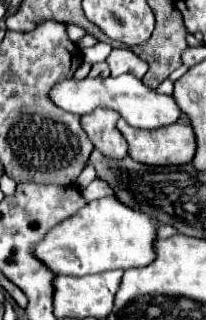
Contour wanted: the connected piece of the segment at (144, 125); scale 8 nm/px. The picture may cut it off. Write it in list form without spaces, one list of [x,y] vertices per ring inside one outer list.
[[[124,73],[118,77],[106,77],[106,79],[66,79],[62,83],[58,83],[52,91],[50,91],[52,101],[76,115],[86,115],[92,113],[96,107],[104,107],[104,109],[114,109],[116,113],[122,115],[122,119],[126,119],[128,125],[138,127],[138,129],[160,129],[166,127],[170,123],[176,123],[180,117],[180,107],[176,105],[172,95],[162,95],[156,89],[146,87],[138,77],[134,77],[132,73]]]

